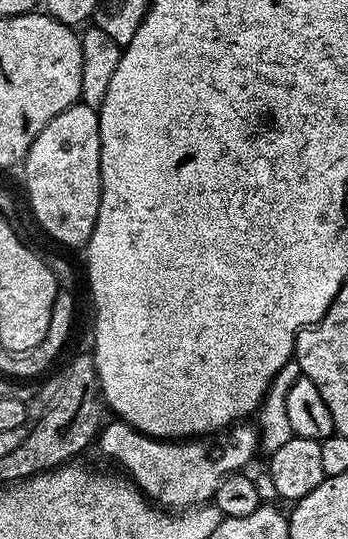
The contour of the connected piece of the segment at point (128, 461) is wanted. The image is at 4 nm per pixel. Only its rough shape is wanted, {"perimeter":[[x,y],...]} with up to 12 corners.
{"perimeter":[[239,423],[217,439],[157,441],[107,424],[96,441],[151,502],[205,506],[259,452]]}

